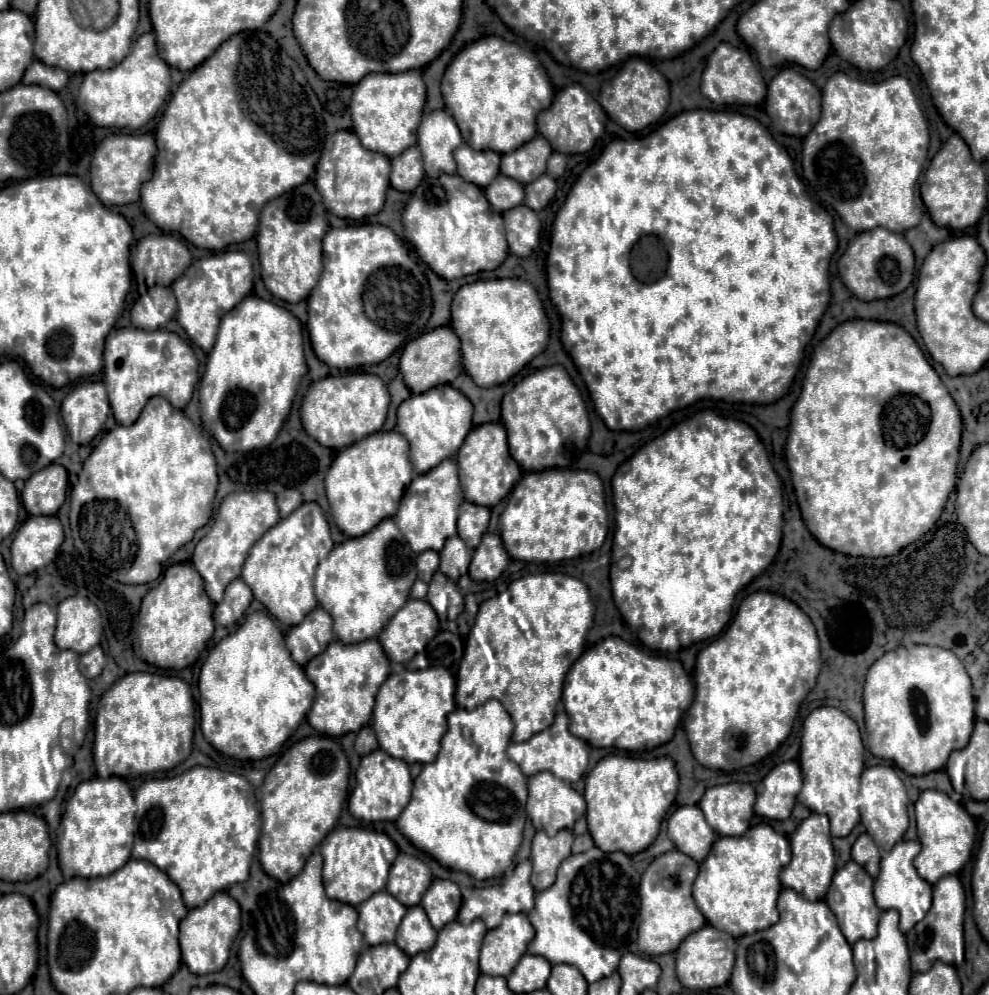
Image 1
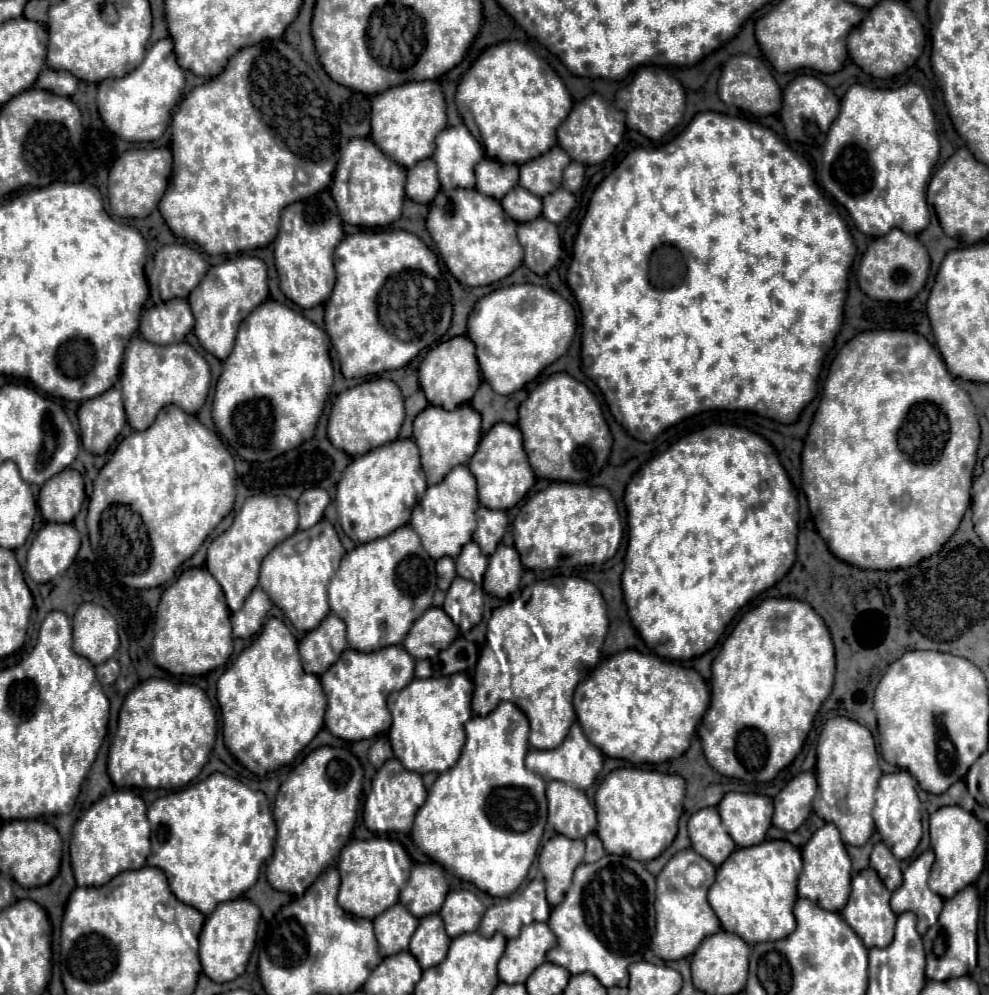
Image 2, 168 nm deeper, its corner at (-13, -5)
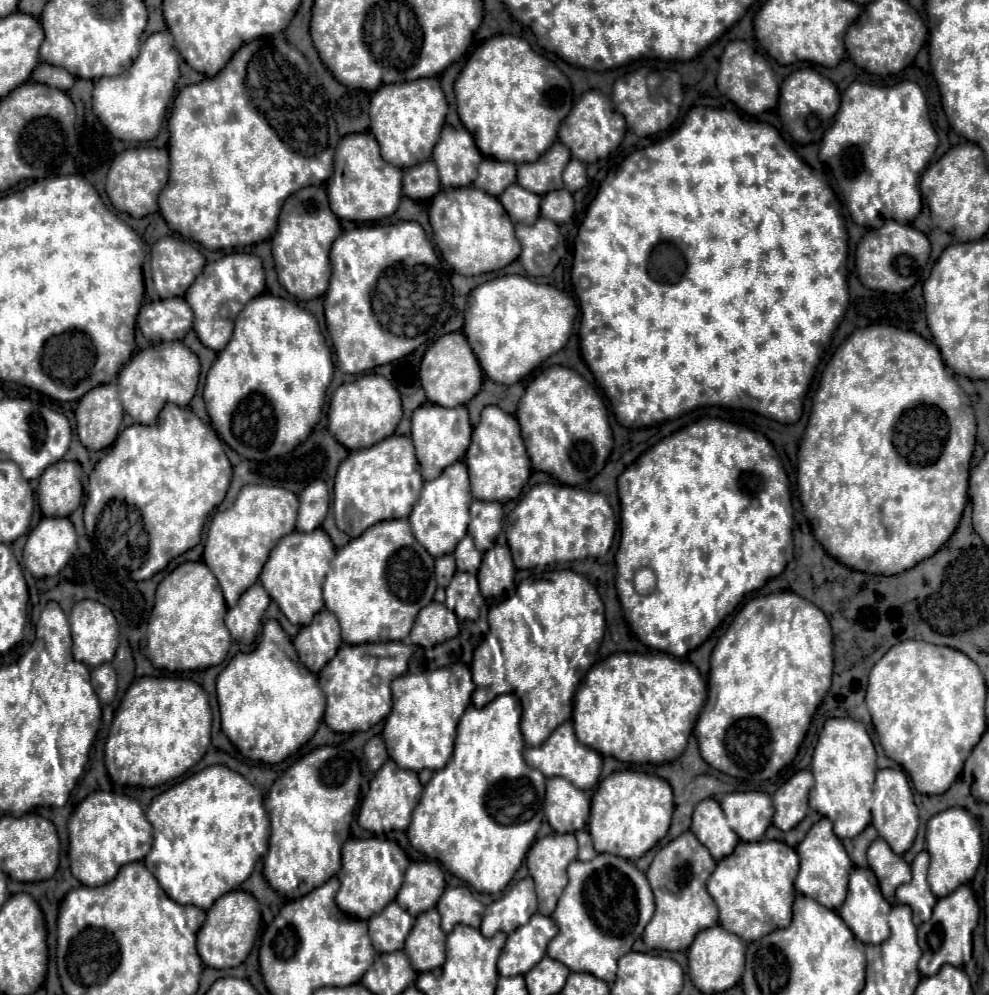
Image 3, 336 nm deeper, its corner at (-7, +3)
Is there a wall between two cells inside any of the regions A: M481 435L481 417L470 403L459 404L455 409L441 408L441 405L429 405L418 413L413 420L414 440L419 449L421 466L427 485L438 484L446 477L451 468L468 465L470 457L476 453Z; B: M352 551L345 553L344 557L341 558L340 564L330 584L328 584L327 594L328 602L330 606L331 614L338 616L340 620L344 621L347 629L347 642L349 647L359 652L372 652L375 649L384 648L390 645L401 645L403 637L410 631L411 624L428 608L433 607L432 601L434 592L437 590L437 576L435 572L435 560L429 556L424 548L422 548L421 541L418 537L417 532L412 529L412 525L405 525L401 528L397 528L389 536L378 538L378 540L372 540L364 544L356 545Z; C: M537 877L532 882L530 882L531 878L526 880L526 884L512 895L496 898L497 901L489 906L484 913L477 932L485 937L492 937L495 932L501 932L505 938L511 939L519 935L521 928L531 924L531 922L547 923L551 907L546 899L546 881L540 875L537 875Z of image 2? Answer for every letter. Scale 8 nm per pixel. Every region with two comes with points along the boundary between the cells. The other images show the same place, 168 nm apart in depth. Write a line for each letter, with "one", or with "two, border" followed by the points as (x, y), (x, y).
A: one
B: one
C: one

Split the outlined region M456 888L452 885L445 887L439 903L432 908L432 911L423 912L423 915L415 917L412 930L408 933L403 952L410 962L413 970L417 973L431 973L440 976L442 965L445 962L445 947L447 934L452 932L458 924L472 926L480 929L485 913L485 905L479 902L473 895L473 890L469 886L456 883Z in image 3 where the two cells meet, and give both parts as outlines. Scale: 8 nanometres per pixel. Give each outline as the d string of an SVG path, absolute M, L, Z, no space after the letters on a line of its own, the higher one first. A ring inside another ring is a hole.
M462 883L456 884L460 886L456 886L456 888L451 888L452 885L445 887L443 895L439 899L439 903L435 906L441 917L442 931L449 934L458 924L480 929L485 913L485 905L475 898L473 890L470 889L469 886Z
M437 908L415 917L412 930L408 933L403 952L417 973L440 976L445 962L447 934L442 931L441 917Z

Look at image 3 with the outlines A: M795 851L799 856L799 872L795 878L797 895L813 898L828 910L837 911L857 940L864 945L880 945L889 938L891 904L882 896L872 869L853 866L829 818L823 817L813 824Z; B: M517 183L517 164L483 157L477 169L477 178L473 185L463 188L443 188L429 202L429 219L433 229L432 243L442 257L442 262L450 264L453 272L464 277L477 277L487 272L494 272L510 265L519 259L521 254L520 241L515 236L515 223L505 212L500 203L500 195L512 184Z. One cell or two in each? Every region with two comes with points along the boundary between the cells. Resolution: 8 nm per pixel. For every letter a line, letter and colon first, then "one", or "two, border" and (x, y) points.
A: two, border (855, 867), (848, 877), (845, 899), (837, 910)
B: two, border (472, 186), (485, 191), (489, 195), (498, 197)

